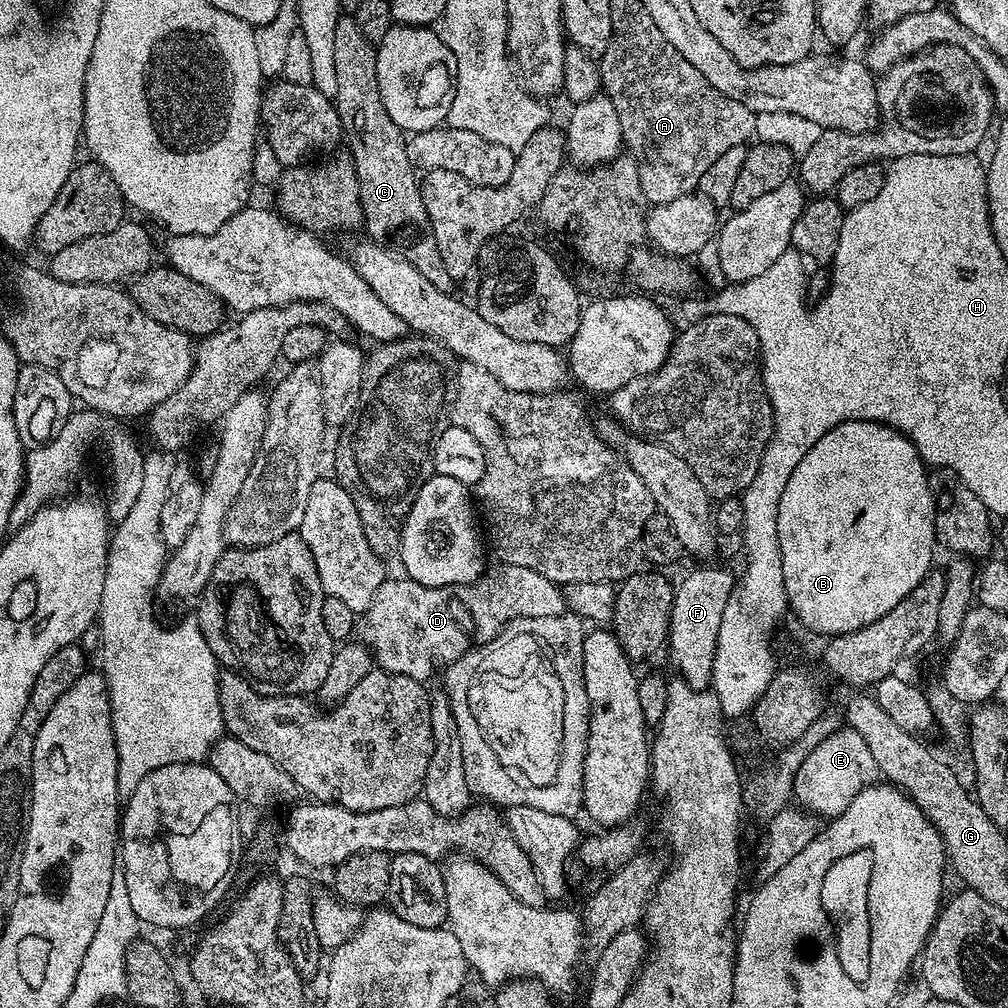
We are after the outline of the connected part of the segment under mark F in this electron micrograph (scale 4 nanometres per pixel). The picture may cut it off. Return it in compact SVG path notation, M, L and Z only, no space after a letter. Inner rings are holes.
M702 568L692 571L675 587L668 651L670 650L670 658L679 671L677 673L691 688L707 689L711 683L713 656L716 653L722 614L733 597L735 586L736 582L730 571L722 568Z

